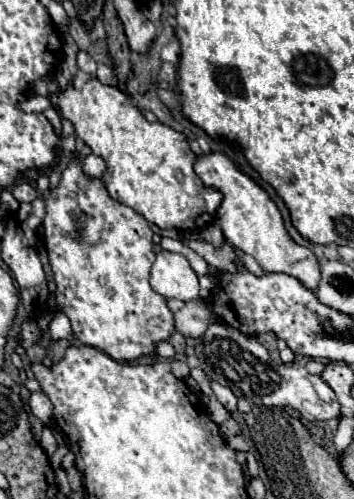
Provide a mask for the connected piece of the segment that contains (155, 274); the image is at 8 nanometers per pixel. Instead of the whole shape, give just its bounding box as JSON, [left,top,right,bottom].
[150,250,198,302]

